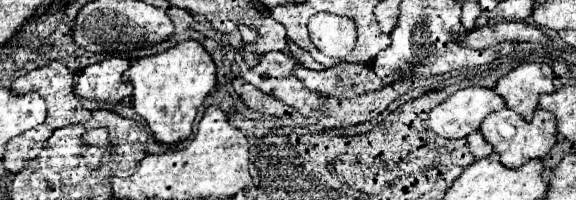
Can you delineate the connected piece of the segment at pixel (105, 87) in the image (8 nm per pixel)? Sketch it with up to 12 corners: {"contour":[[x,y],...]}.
{"contour":[[124,58],[92,64],[78,76],[76,96],[118,104],[130,98]]}

